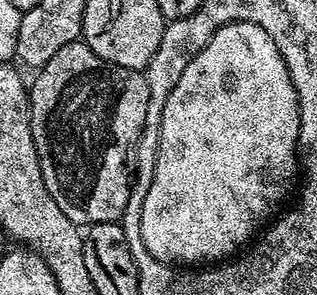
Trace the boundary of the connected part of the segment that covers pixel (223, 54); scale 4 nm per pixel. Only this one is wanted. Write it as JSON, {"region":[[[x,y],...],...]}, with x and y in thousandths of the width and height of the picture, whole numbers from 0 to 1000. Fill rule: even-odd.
{"region":[[[732,71],[722,85],[697,85],[662,132],[662,146],[650,146],[650,159],[637,159],[637,173],[625,173],[625,186],[612,186],[612,200],[599,200],[599,227],[587,227],[587,241],[574,241],[574,268],[562,268],[549,308],[524,336],[517,369],[498,390],[498,410],[505,410],[505,468],[498,468],[486,607],[473,620],[473,647],[461,647],[461,688],[448,688],[448,742],[442,746],[448,824],[461,837],[461,851],[473,851],[473,864],[486,864],[486,878],[521,892],[552,892],[568,905],[644,905],[659,892],[703,888],[710,878],[729,875],[748,851],[767,847],[811,800],[823,766],[861,732],[858,705],[918,647],[921,610],[931,600],[937,610],[940,600],[946,353],[934,298],[915,268],[915,241],[864,146],[864,132],[852,132],[852,119],[839,119],[839,105],[826,105],[826,92],[785,71]]]}

